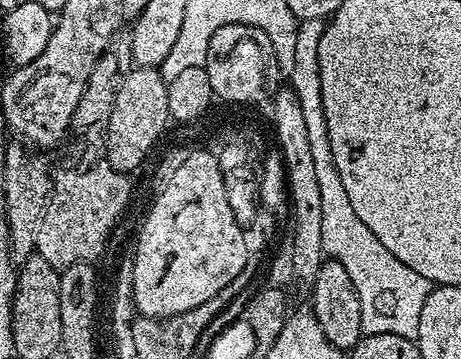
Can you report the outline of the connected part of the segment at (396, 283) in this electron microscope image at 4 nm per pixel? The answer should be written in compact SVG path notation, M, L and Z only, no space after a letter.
M311 18L300 21L295 38L295 62L291 66L293 83L291 88L297 93L299 104L307 122L308 141L315 158L316 177L323 202L323 252L328 259L337 260L347 270L351 282L355 282L355 294L359 294L359 306L363 310L361 331L364 335L399 334L416 337L419 330L419 316L431 291L431 281L423 274L415 274L411 266L403 266L367 226L363 226L359 214L343 190L337 168L333 165L333 155L329 145L329 135L323 114L323 90L319 68L320 39L325 34L325 20Z

